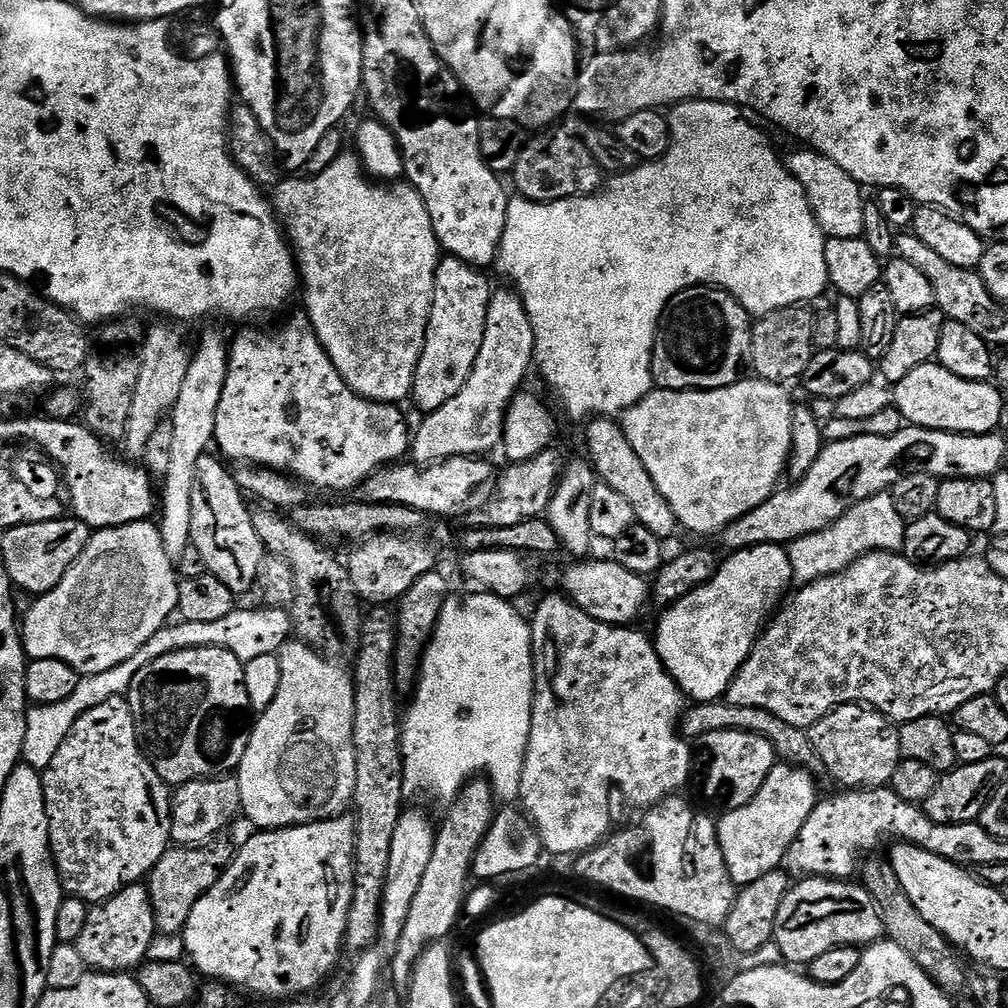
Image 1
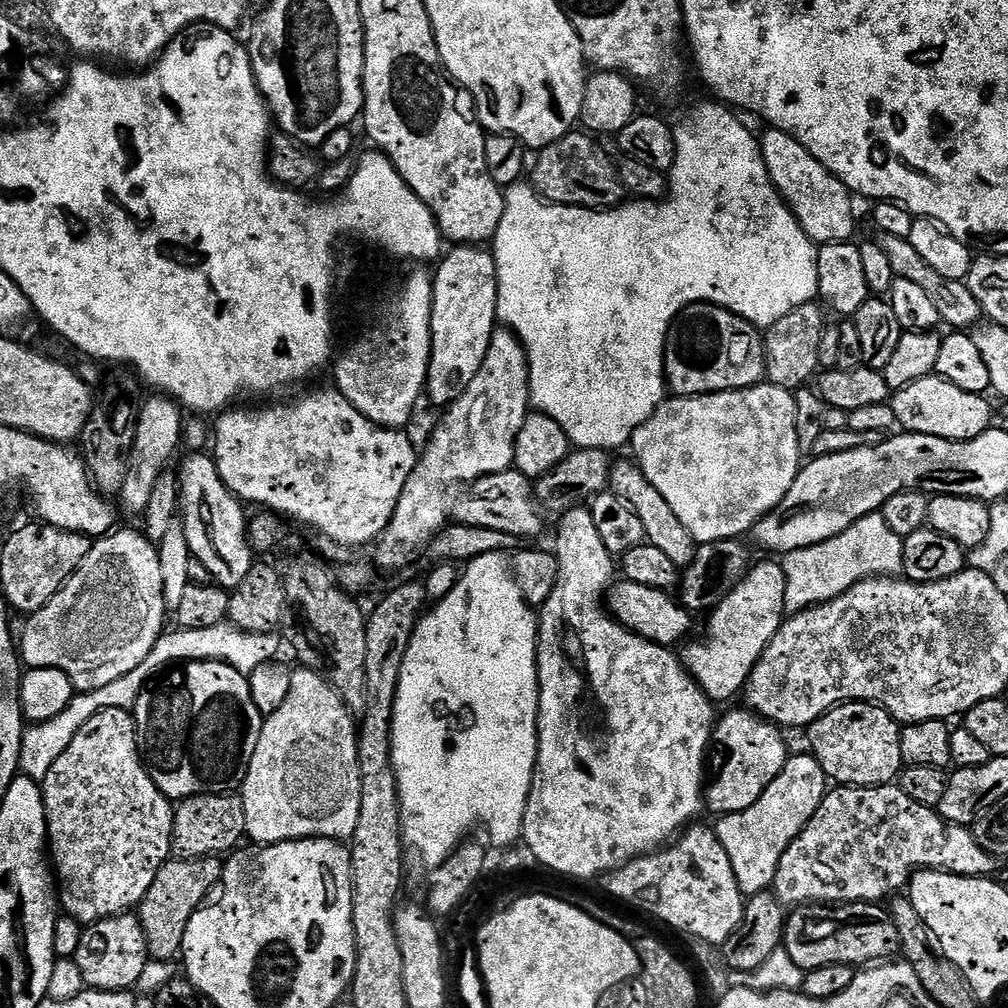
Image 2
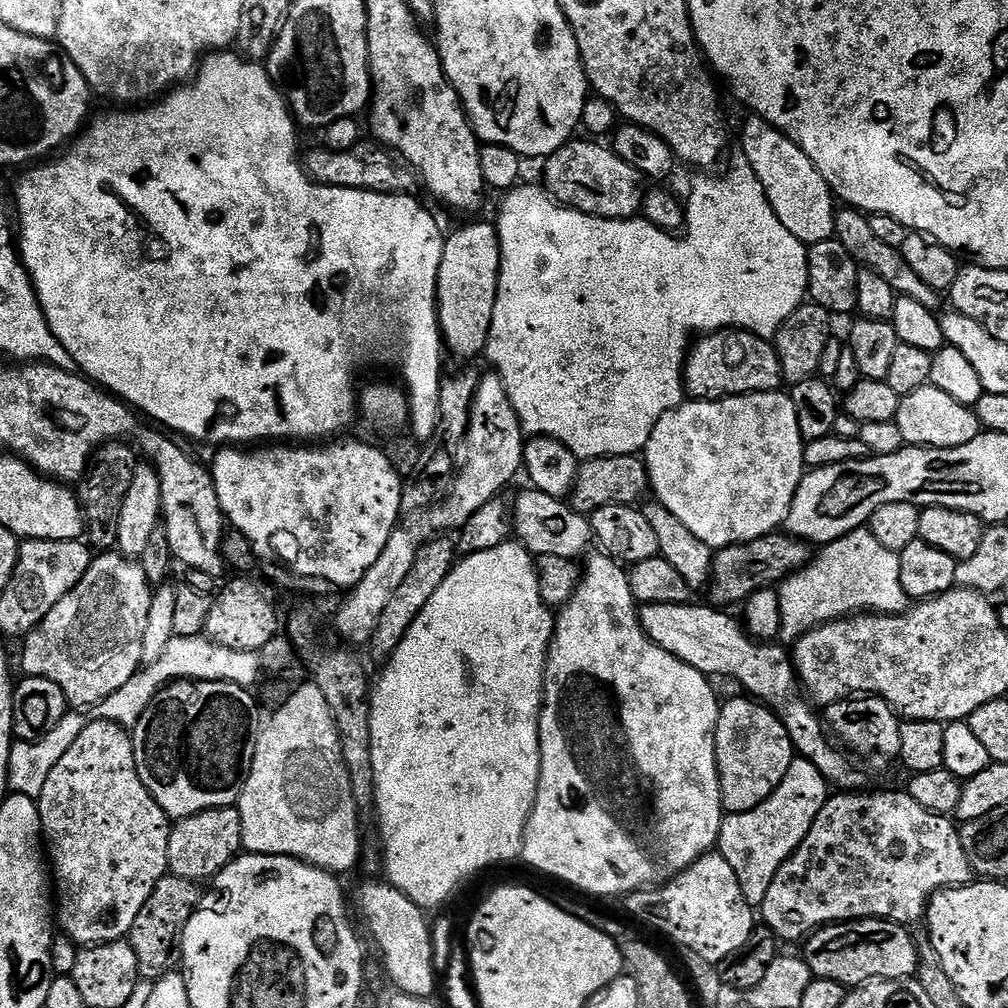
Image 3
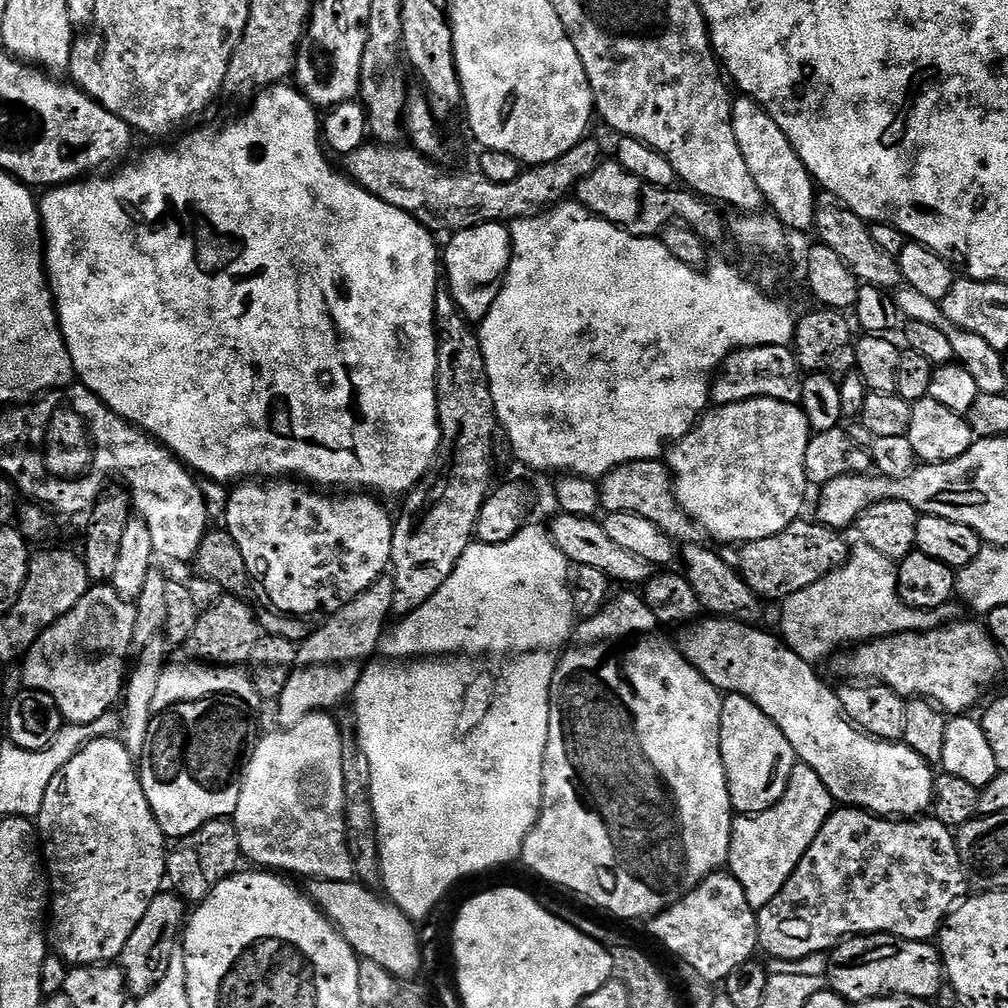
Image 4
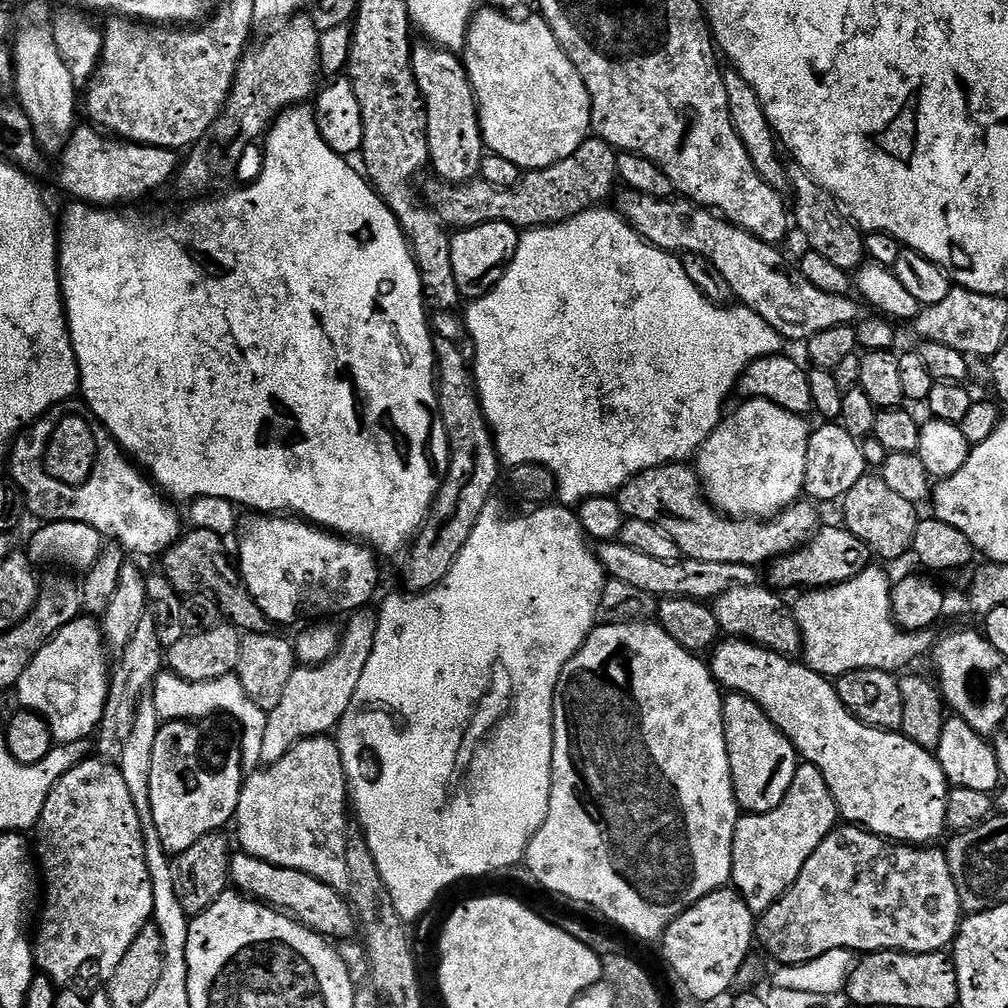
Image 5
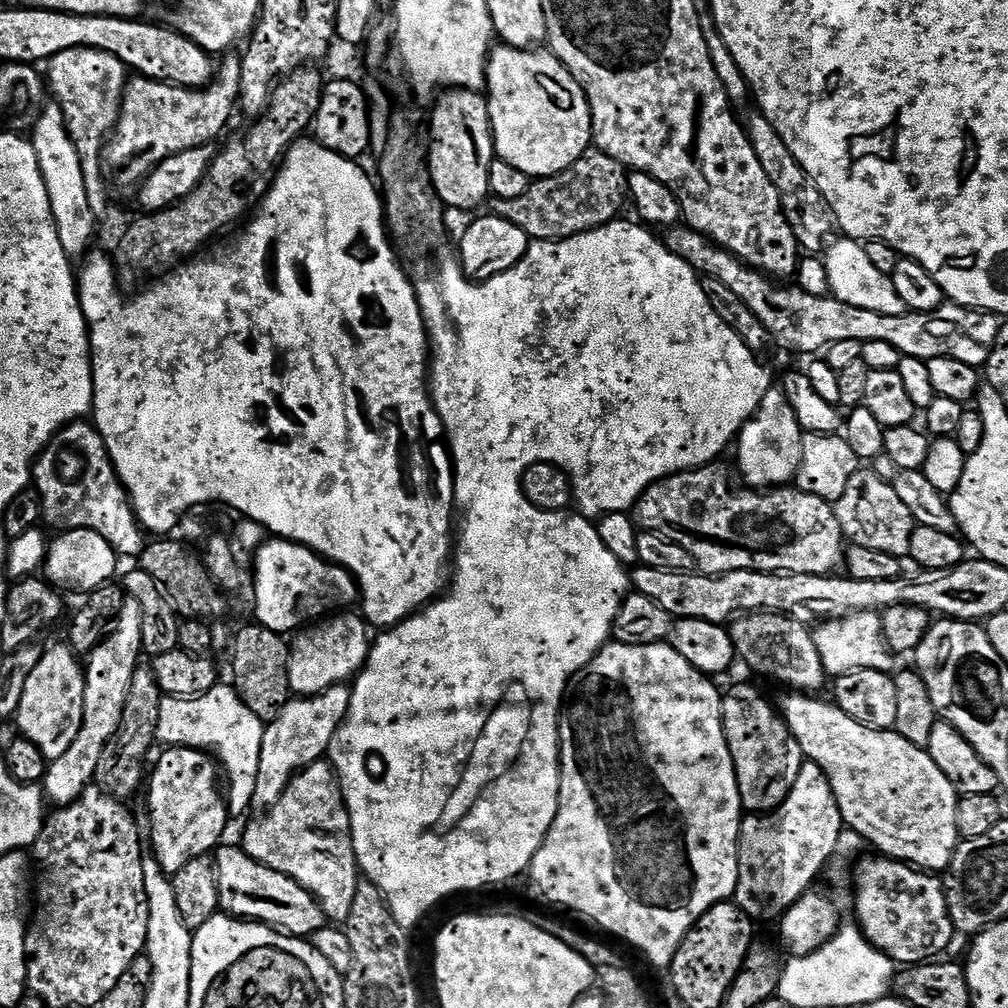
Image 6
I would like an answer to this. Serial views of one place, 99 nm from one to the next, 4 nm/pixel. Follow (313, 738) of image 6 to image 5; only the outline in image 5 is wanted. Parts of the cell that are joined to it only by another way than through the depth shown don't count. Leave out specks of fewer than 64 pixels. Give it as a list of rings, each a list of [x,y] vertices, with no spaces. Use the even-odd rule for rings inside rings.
[[[361,610],[349,619],[352,621],[348,629],[343,629],[340,649],[329,660],[296,668],[286,685],[282,702],[267,713],[268,725],[261,754],[265,765],[278,762],[298,742],[331,733],[339,725],[350,706],[350,698],[354,698],[354,690],[358,690],[362,670],[366,670],[366,662],[370,662],[370,654],[374,650],[378,616],[375,611],[368,611],[372,610]]]

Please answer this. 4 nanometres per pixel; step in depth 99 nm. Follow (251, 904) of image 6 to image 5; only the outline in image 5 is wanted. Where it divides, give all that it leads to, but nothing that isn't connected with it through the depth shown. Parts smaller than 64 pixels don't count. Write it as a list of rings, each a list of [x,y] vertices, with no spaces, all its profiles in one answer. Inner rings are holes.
[[[236,854],[232,857],[230,880],[243,895],[277,910],[283,910],[319,936],[348,938],[353,935],[351,932],[355,930],[356,924],[358,928],[357,913],[342,893],[302,870],[290,870],[247,854]]]

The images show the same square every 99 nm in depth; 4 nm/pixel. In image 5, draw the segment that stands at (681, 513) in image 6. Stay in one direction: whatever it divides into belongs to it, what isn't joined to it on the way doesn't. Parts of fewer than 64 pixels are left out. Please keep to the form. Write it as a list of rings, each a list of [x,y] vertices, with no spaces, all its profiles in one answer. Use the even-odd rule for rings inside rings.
[[[684,462],[659,464],[657,468],[638,473],[634,478],[625,480],[614,499],[624,517],[638,522],[650,522],[658,526],[658,530],[666,530],[666,534],[674,538],[687,559],[702,562],[764,566],[777,556],[797,552],[822,527],[820,512],[816,509],[819,507],[804,498],[790,505],[779,516],[767,520],[723,515],[717,512],[706,495],[695,467]]]

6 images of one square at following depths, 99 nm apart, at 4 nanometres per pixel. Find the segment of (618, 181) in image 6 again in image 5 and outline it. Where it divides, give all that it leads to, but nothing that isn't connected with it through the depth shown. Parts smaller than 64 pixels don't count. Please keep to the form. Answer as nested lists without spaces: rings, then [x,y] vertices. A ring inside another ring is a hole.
[[[589,138],[580,143],[578,150],[574,150],[570,158],[562,158],[562,162],[554,162],[554,166],[525,171],[517,184],[509,188],[499,188],[482,178],[469,180],[467,184],[450,184],[439,178],[432,178],[425,188],[423,185],[422,195],[428,207],[433,208],[441,221],[452,230],[473,228],[490,222],[506,222],[518,230],[546,228],[553,224],[565,224],[578,214],[588,212],[591,208],[599,208],[608,195],[613,195],[612,187],[617,187],[618,184],[617,155],[617,149],[605,140]]]

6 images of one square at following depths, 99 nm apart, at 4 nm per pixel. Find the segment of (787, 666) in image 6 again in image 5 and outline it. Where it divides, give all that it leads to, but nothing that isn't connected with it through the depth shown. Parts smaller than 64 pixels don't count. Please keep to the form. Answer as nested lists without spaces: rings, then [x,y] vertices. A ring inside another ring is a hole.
[[[760,582],[750,586],[734,586],[716,597],[711,610],[718,618],[718,626],[725,637],[748,640],[751,644],[769,648],[771,652],[796,658],[804,647],[802,634],[793,605],[787,604],[780,596],[783,595],[779,591]]]

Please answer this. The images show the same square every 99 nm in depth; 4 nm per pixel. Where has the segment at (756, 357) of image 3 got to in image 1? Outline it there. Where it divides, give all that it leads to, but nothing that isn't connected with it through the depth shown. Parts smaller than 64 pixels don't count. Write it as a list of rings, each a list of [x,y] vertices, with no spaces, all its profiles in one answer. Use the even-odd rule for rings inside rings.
[[[704,286],[683,293],[671,305],[656,337],[652,351],[655,387],[675,392],[709,392],[745,379],[752,363],[753,323],[753,317],[722,288]]]

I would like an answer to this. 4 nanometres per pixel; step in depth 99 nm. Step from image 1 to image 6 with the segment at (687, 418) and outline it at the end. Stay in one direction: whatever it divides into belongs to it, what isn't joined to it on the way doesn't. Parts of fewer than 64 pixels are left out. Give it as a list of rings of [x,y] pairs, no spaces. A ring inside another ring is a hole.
[[[774,386],[768,391],[766,398],[762,398],[758,411],[744,423],[734,444],[742,480],[744,475],[743,483],[757,490],[791,485],[802,462],[804,434],[805,431],[794,414],[794,406],[790,406],[788,395],[784,393],[783,387]]]

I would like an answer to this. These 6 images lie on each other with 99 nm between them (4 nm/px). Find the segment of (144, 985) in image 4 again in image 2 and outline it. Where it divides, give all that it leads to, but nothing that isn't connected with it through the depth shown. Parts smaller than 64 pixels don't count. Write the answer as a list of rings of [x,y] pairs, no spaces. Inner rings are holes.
[[[169,858],[160,867],[138,908],[144,933],[148,936],[148,955],[153,961],[175,961],[183,953],[186,926],[190,926],[190,918],[194,918],[199,908],[205,907],[212,887],[215,884],[217,887],[223,881],[225,865],[220,862],[216,858]]]

